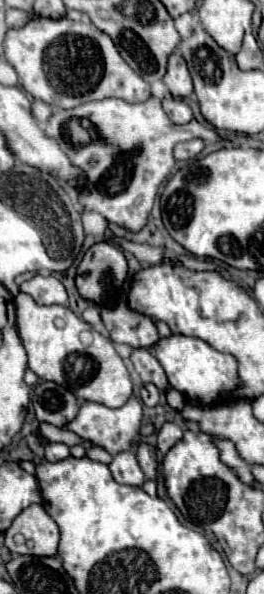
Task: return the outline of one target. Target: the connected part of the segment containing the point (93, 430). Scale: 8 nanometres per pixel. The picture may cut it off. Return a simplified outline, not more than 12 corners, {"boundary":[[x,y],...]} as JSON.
{"boundary":[[136,397],[118,409],[80,405],[66,429],[104,447],[128,451],[142,423]]}

